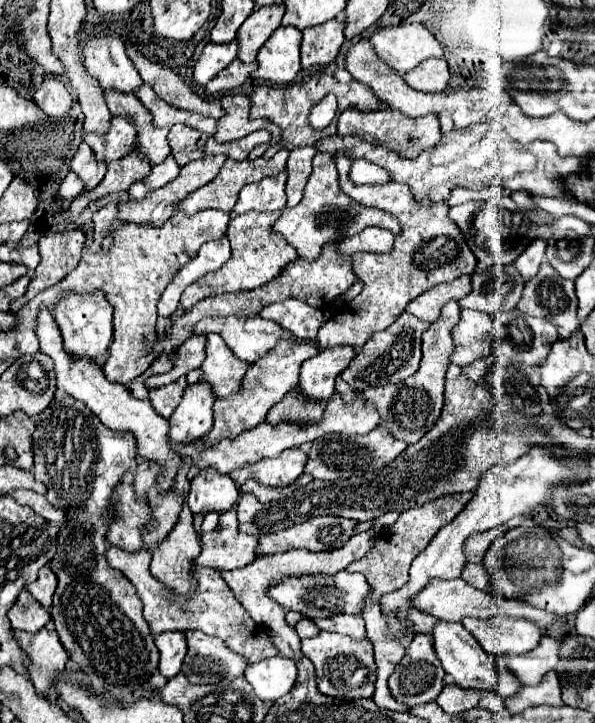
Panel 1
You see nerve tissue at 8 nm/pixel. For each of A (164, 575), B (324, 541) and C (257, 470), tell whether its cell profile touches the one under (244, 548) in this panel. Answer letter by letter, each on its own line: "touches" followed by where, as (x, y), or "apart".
A: touches (199, 551)
B: touches (256, 546)
C: apart

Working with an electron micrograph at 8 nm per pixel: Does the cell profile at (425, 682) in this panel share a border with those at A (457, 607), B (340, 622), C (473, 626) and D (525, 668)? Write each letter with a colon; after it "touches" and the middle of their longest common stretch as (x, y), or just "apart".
A: apart
B: apart
C: apart
D: apart

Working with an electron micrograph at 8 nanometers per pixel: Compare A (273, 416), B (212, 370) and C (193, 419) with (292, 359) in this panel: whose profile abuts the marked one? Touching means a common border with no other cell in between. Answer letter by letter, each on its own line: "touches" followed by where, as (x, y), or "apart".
A: touches (278, 402)
B: touches (239, 387)
C: touches (212, 418)

